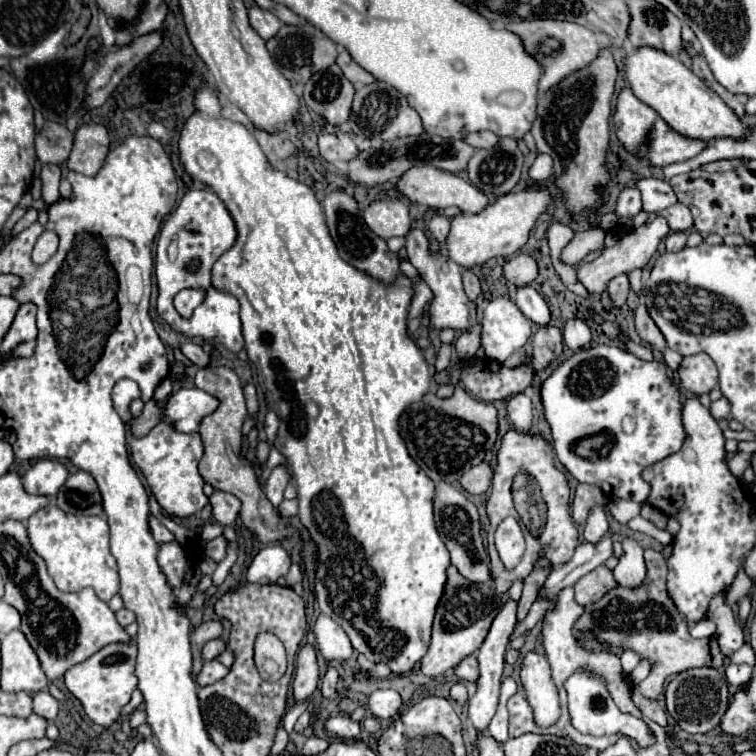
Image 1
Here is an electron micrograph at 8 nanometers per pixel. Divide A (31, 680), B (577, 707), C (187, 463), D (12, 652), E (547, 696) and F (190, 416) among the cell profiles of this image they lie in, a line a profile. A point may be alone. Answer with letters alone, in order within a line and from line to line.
A D
B
C
E
F

